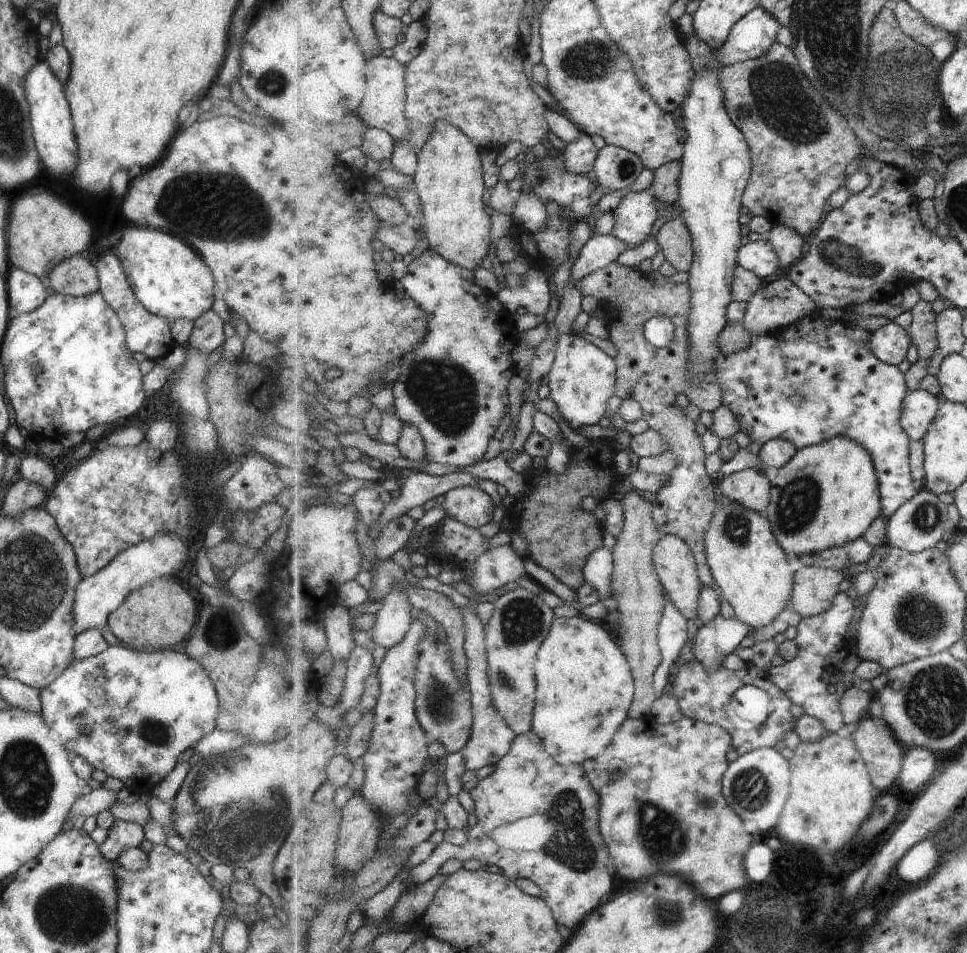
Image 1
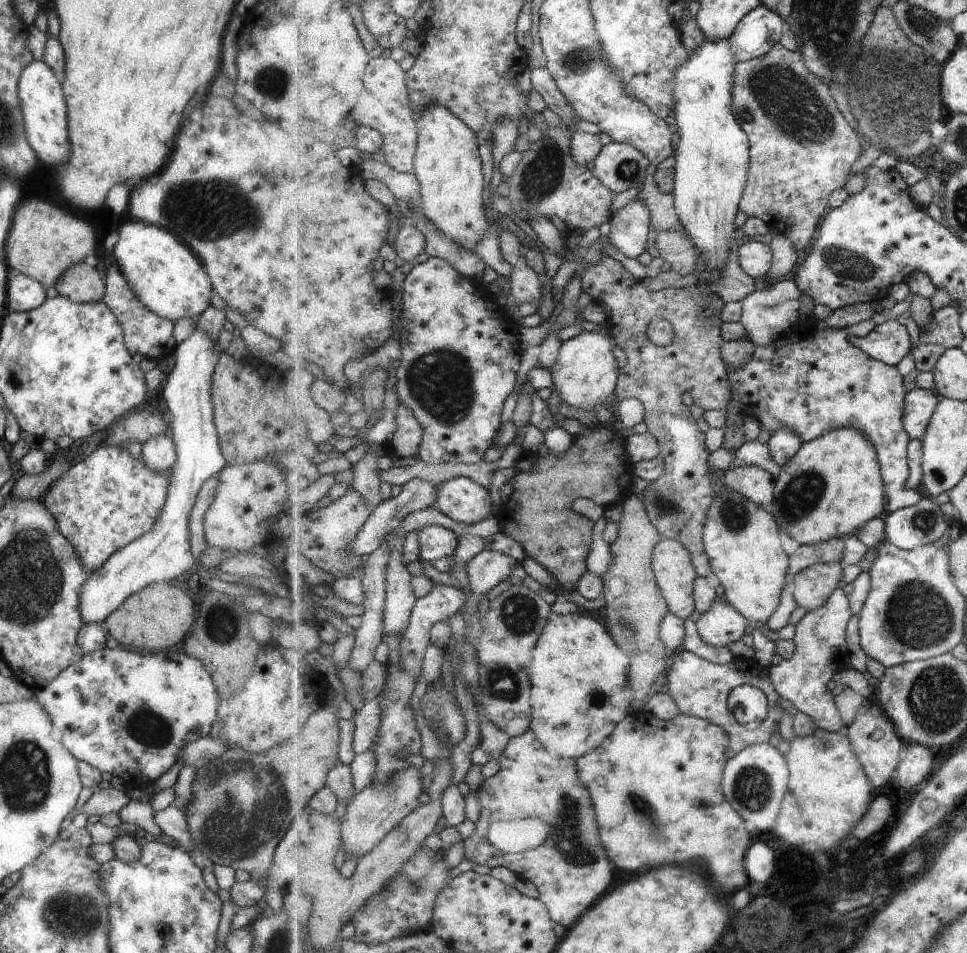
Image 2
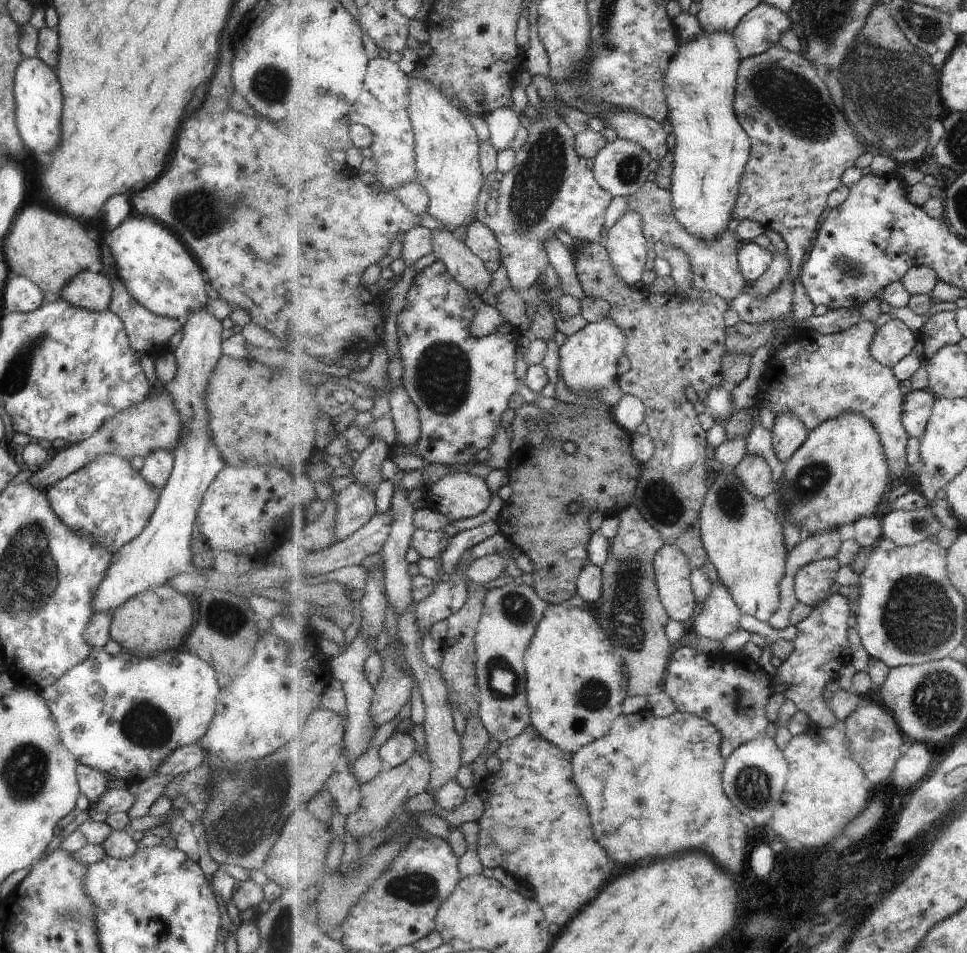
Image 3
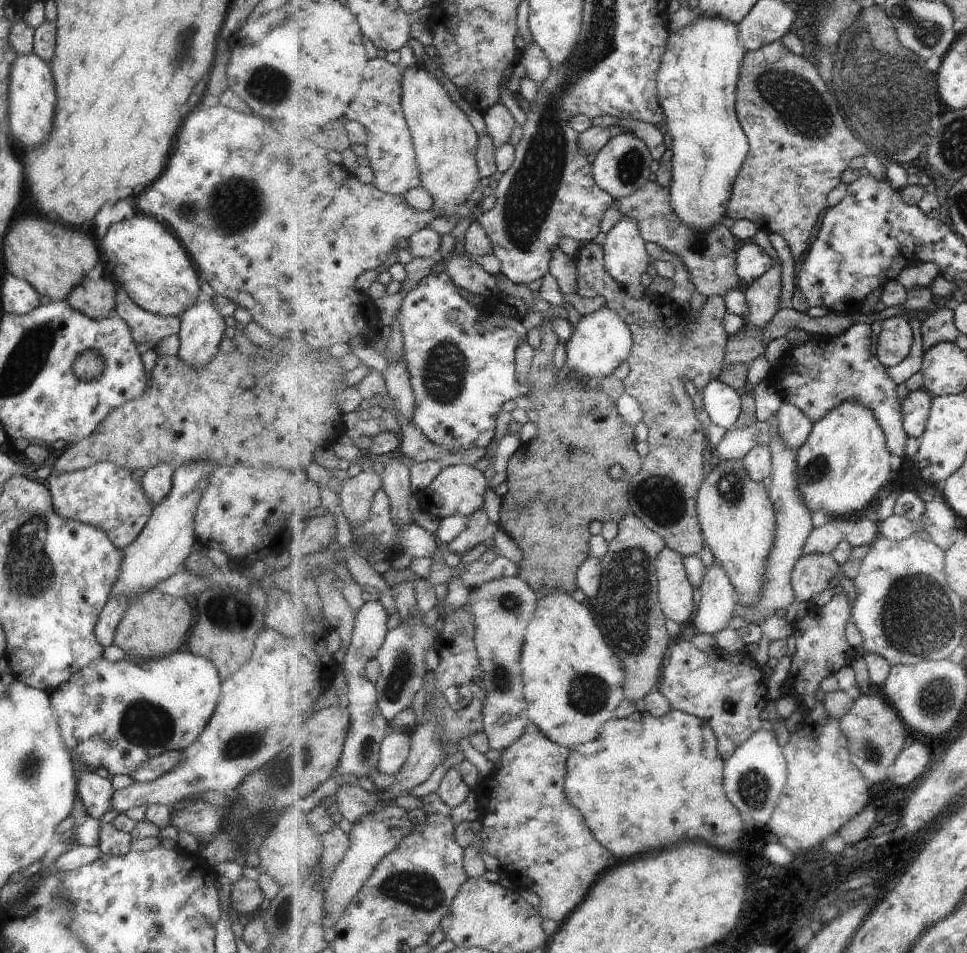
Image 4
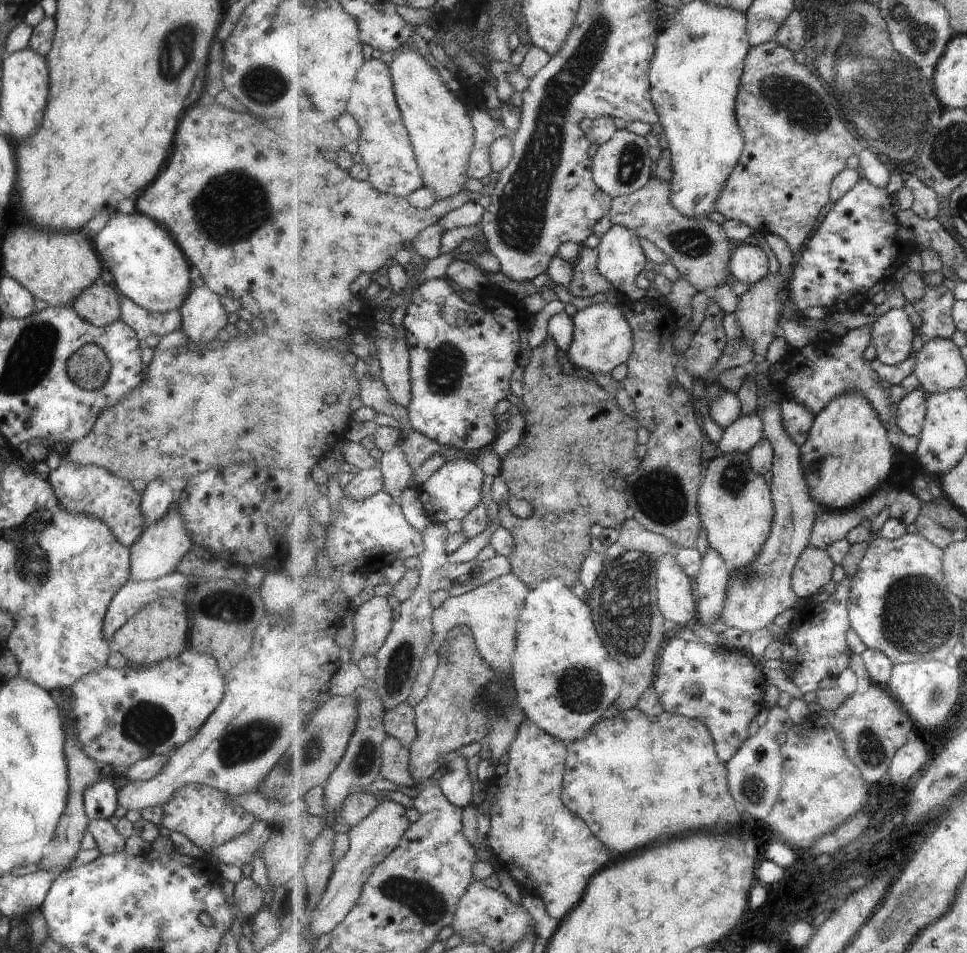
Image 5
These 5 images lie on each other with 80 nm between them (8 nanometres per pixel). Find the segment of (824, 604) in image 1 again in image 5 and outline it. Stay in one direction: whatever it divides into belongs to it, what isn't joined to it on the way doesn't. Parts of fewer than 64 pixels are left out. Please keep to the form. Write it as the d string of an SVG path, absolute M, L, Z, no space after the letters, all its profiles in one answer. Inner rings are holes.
M807 547L795 565L792 587L799 600L808 602L823 586L833 580L836 562L828 551L817 547Z

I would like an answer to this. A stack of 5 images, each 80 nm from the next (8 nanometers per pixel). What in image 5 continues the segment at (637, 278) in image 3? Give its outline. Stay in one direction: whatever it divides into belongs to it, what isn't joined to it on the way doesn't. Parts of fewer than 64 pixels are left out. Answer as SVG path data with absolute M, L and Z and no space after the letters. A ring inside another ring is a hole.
M612 225L611 228L602 235L598 250L598 271L608 278L621 295L627 300L641 303L647 300L647 289L641 288L636 282L637 277L645 272L650 266L647 255L640 243L640 236L637 236L630 228L623 225Z

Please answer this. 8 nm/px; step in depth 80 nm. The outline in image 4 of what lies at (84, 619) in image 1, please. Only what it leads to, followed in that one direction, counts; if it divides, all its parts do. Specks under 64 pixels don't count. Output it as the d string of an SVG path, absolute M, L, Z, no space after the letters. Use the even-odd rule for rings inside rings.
M201 296L179 316L179 346L176 355L188 367L205 366L218 350L224 330L222 314L212 305L212 298ZM193 461L176 466L172 471L170 491L152 508L140 533L121 549L123 556L119 574L110 586L109 597L133 597L140 591L148 591L173 573L186 571L183 563L195 540L193 519L196 506L208 474L215 467L217 466L209 461Z

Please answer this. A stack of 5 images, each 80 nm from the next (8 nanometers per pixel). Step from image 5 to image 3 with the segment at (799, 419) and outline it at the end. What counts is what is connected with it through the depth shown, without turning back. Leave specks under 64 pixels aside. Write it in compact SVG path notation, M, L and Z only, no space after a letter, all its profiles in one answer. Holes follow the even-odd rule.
M786 413L777 418L772 433L775 454L783 464L787 464L809 438L810 432L798 416Z

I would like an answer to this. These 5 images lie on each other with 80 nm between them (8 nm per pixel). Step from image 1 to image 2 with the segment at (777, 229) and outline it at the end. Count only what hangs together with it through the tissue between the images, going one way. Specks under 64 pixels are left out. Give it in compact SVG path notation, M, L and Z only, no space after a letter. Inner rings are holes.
M778 232L775 234L775 238L772 238L770 246L774 251L774 262L765 280L781 278L794 272L798 267L797 263L801 260L797 250L795 250L795 242L791 242L789 236Z

